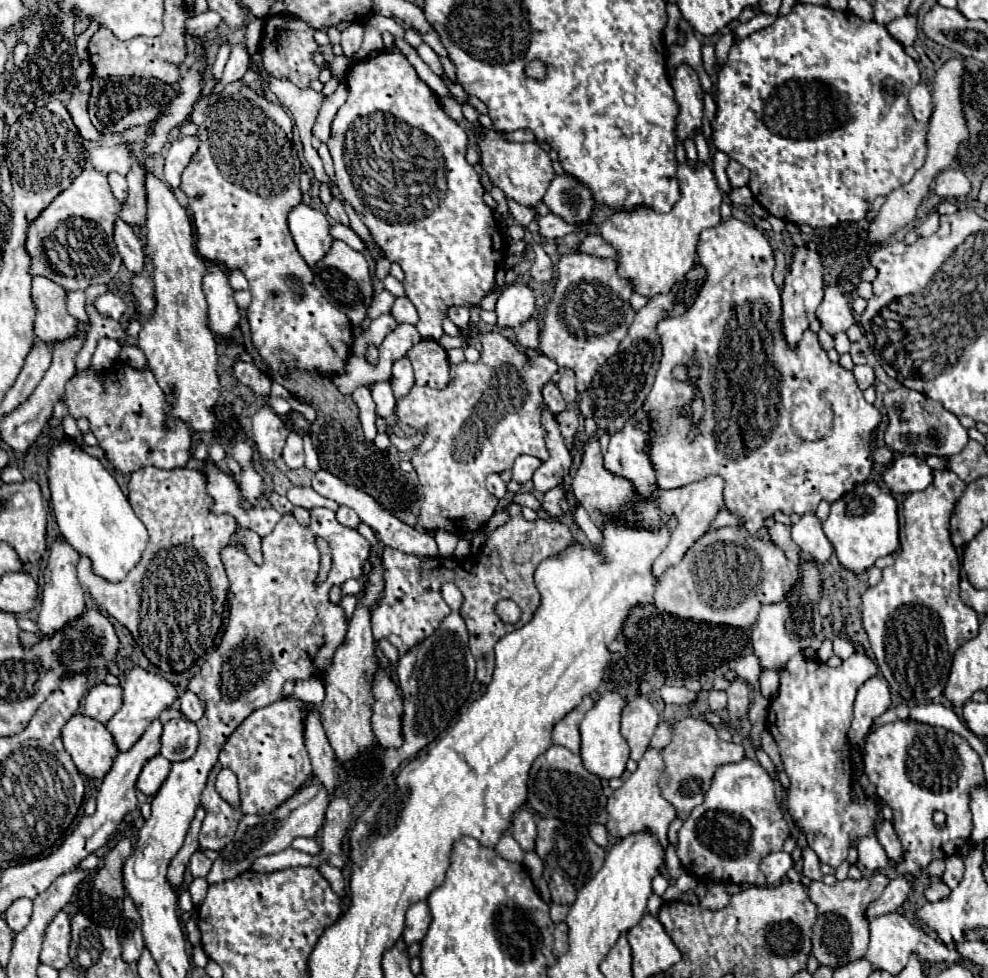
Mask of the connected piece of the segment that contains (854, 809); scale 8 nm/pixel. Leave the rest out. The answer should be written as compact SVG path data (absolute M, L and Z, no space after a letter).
M798 653L778 671L778 675L780 675L780 687L778 695L772 699L772 705L768 709L766 729L772 733L778 745L784 771L790 777L790 789L784 803L788 815L792 817L796 827L806 835L808 845L814 849L818 859L836 869L842 861L846 861L848 849L858 845L862 837L876 837L876 825L880 817L878 805L872 799L866 797L854 799L850 793L852 775L850 775L850 749L846 737L852 721L856 691L858 687L864 685L864 681L876 675L876 665L864 653L854 653L840 667L832 669L818 659L810 659L804 653Z

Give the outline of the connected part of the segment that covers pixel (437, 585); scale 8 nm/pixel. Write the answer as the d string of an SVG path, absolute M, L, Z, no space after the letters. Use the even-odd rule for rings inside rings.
M510 503L506 507L510 521L490 533L488 541L476 557L456 559L456 557L414 557L396 549L384 549L382 569L384 569L384 591L372 609L372 633L376 639L388 639L400 653L406 653L418 641L434 633L440 621L450 613L450 607L442 599L442 585L456 583L462 591L464 601L460 615L470 633L470 651L476 657L476 679L480 683L490 683L494 671L494 645L506 633L520 629L534 617L540 607L540 593L534 585L534 569L548 557L560 555L572 543L572 535L566 525L558 519L552 521L526 521L520 513L520 505ZM500 599L510 599L522 609L522 617L516 625L504 625L496 613L494 605Z

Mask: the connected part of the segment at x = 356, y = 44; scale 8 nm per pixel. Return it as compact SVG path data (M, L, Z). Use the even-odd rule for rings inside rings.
M352 23L348 29L344 29L340 45L346 57L354 57L362 45L362 27L358 23Z

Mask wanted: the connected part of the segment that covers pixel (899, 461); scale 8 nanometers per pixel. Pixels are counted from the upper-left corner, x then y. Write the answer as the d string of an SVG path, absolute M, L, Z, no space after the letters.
M900 455L884 469L882 481L892 495L924 491L932 481L932 469L916 455Z

